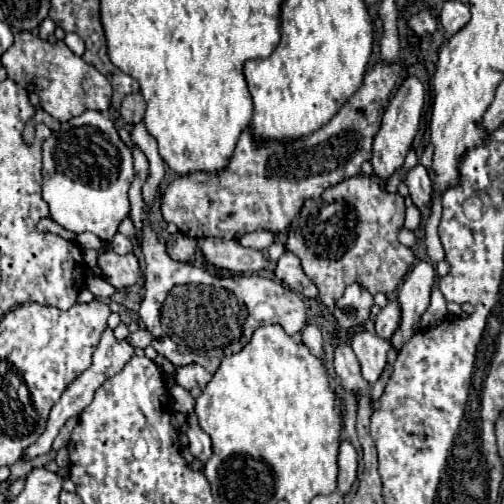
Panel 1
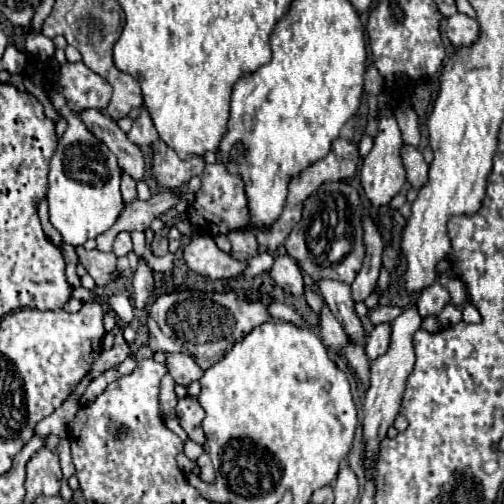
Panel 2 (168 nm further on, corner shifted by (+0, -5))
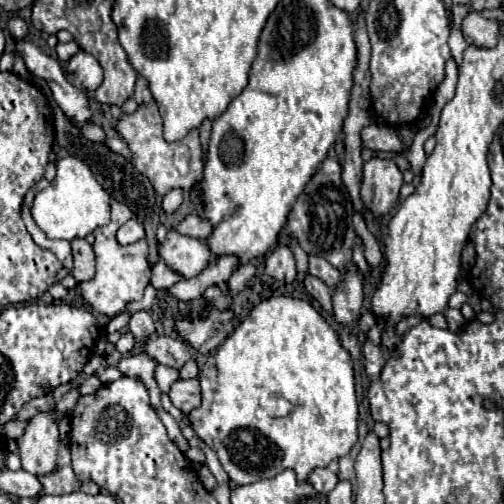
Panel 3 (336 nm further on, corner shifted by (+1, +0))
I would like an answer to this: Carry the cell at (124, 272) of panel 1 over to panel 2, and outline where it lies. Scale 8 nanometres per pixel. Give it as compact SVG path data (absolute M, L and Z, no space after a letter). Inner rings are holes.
M77 247L79 263L87 269L87 273L93 277L97 287L103 287L111 283L111 273L117 263L117 257L113 253L103 253L103 251L85 251L83 247Z

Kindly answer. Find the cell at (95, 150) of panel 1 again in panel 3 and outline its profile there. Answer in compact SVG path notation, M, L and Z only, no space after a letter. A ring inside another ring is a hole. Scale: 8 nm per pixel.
M68 154L58 160L56 178L50 182L50 186L36 196L32 216L48 238L62 238L68 242L74 238L86 238L98 226L110 222L110 194L104 190L104 186L100 186L96 174L80 156Z

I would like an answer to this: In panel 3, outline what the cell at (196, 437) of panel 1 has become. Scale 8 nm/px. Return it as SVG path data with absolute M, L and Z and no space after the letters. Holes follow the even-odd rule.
M176 380L168 392L172 404L180 408L184 414L190 414L196 406L200 406L200 386L198 380Z

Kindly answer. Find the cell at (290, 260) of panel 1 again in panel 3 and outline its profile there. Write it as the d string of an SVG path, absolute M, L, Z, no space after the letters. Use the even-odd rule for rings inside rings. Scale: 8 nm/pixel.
M276 246L266 258L266 274L274 280L282 280L284 284L292 284L296 280L294 254L288 246Z

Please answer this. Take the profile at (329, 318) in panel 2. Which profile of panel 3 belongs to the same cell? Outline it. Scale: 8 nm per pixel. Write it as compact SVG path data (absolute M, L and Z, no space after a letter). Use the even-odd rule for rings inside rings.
M308 276L308 278L304 280L304 286L306 286L308 294L310 294L328 314L332 314L332 292L330 292L330 288L328 288L324 282L320 282L318 278L314 278L314 276Z

